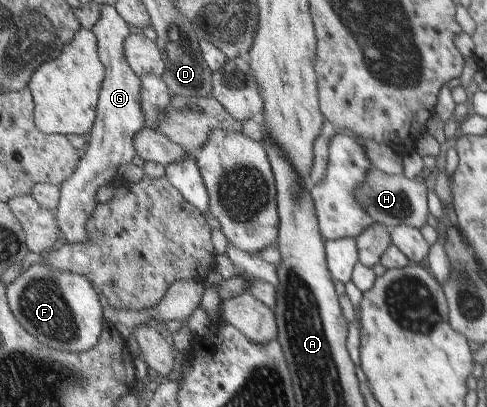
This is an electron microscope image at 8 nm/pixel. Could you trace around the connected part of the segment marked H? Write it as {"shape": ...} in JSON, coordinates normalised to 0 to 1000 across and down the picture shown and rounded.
{"shape":[[[766,405],[754,413],[741,452],[729,452],[725,489],[747,514],[747,521],[766,541],[795,560],[813,553],[842,553],[860,563],[875,550],[875,459],[830,430],[795,430]]]}

